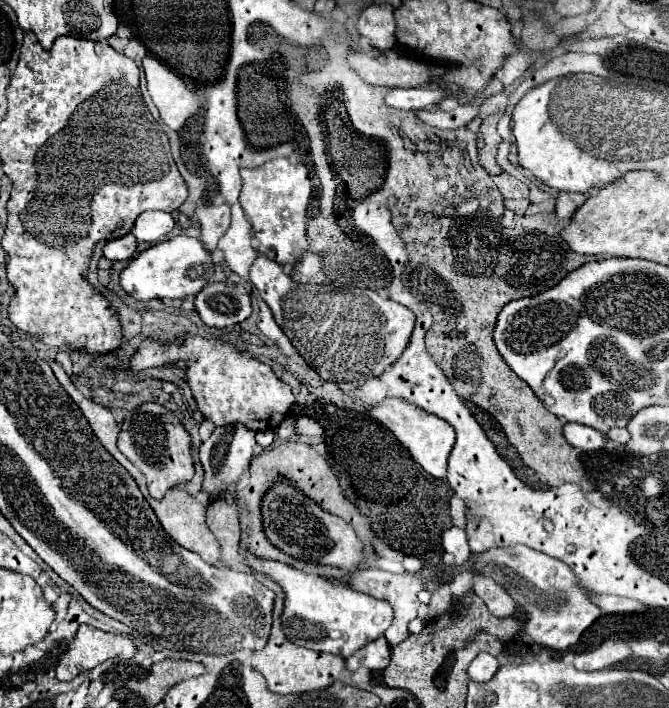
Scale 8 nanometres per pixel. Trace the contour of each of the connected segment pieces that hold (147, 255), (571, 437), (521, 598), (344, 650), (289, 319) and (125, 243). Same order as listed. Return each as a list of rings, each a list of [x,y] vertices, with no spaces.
[[[176,236],[172,240],[164,240],[150,246],[148,250],[140,252],[134,260],[130,260],[128,266],[120,272],[120,288],[126,296],[132,296],[140,302],[148,302],[154,298],[186,298],[198,294],[210,282],[212,266],[214,264],[210,260],[210,252],[198,238]]]
[[[564,424],[564,436],[572,446],[582,450],[600,450],[606,446],[606,436],[584,424]]]
[[[528,546],[490,548],[482,554],[470,554],[466,570],[492,576],[500,582],[526,614],[522,632],[526,632],[526,636],[536,644],[558,652],[568,652],[580,640],[582,632],[602,614],[590,600],[590,590],[576,582],[576,574],[572,574],[564,562]]]
[[[248,556],[248,564],[254,568],[254,572],[270,576],[284,588],[286,604],[282,614],[282,626],[284,634],[298,646],[348,658],[374,638],[382,638],[394,620],[394,612],[388,602],[350,590],[346,584],[332,584],[322,576],[304,574],[288,564],[274,560],[260,560]]]
[[[266,256],[256,258],[250,280],[300,356],[322,376],[322,380],[332,380],[340,388],[342,384],[360,386],[370,380],[370,376],[380,376],[400,358],[410,342],[414,330],[412,310],[390,298],[382,298],[374,290],[296,284],[284,274],[278,262]]]
[[[126,234],[122,238],[116,238],[116,240],[110,240],[104,244],[102,248],[102,254],[104,258],[112,260],[112,262],[124,262],[124,260],[130,260],[136,252],[136,238],[132,238],[132,234]]]

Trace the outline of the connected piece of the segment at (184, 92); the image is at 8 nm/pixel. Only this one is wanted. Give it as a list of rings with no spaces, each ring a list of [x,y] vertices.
[[[152,56],[144,58],[142,68],[146,72],[150,98],[156,104],[164,124],[172,130],[184,128],[186,120],[198,112],[196,92],[192,92],[178,74]]]

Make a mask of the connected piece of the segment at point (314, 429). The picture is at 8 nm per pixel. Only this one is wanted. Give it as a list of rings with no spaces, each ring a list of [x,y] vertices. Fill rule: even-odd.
[[[296,416],[296,430],[304,438],[312,438],[312,436],[322,436],[324,434],[322,426],[314,418],[310,418],[310,416]]]

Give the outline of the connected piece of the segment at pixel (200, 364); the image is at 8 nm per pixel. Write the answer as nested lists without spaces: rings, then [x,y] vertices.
[[[186,336],[182,342],[174,342],[168,348],[156,340],[144,340],[138,354],[132,358],[132,370],[144,370],[162,364],[186,362],[186,380],[192,388],[196,404],[204,418],[212,420],[216,426],[244,424],[256,430],[272,430],[288,414],[294,404],[294,394],[288,384],[284,384],[268,364],[256,358],[246,358],[236,346],[220,340],[206,340],[200,336]]]

